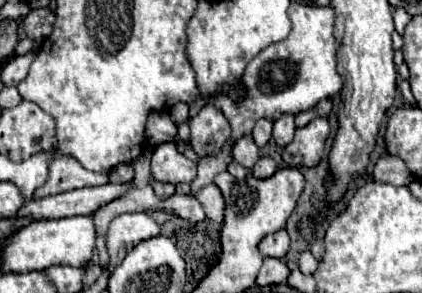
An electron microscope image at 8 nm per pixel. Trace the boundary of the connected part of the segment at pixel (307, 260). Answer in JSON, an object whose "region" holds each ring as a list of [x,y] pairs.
{"region":[[[309,251],[301,253],[301,257],[299,257],[299,269],[305,275],[313,275],[317,271],[317,259]]]}

